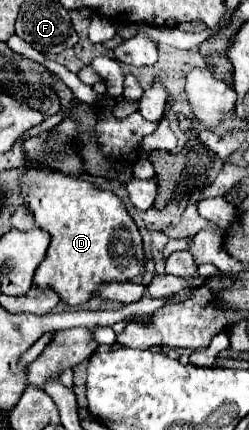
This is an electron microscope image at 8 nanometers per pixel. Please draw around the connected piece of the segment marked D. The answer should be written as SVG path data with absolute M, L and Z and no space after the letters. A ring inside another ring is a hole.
M63 118L51 130L25 138L21 148L27 166L19 178L23 200L33 212L35 222L51 234L51 244L35 270L33 282L39 288L55 288L59 298L71 306L87 302L101 282L139 278L145 260L141 234L123 200L115 192L101 190L89 178L83 178L87 172L75 140L77 128L77 120ZM53 164L63 164L63 168L53 170Z

